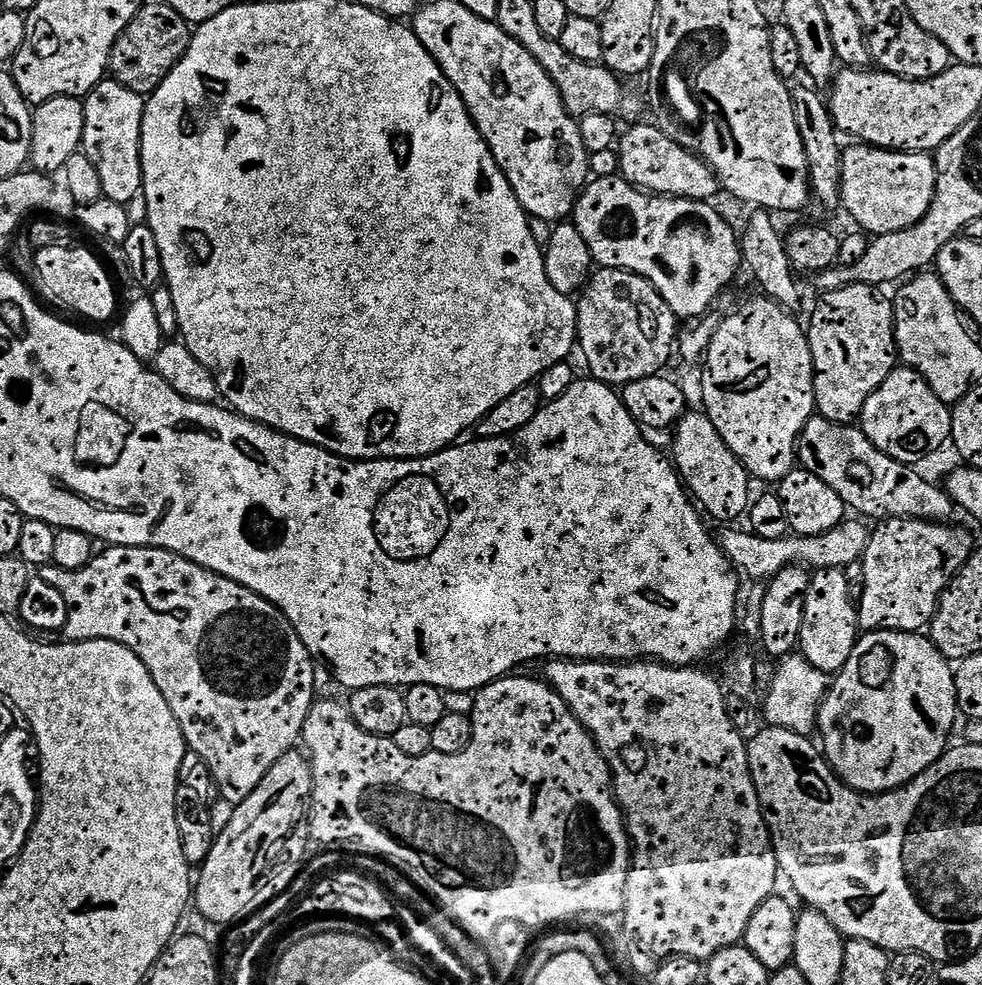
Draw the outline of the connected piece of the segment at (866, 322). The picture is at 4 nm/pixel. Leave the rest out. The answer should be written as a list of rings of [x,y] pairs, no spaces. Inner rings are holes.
[[[851,284],[833,292],[823,293],[820,305],[812,312],[812,325],[807,325],[808,345],[814,362],[814,394],[816,412],[830,422],[851,424],[859,421],[866,398],[882,386],[885,378],[898,364],[896,350],[896,310],[891,299],[870,284]]]

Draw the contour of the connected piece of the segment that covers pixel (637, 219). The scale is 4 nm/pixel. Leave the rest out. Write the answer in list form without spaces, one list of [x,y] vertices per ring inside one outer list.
[[[619,174],[593,179],[585,187],[576,204],[574,223],[599,267],[621,268],[649,280],[680,322],[695,322],[709,315],[708,307],[723,294],[724,288],[731,286],[740,268],[742,272],[737,229],[730,227],[705,201],[653,196]]]

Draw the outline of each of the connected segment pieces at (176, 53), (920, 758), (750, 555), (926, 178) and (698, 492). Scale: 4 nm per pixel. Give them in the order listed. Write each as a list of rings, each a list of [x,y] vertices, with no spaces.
[[[162,2],[145,3],[138,14],[116,39],[110,61],[111,75],[122,86],[141,94],[151,94],[174,70],[174,66],[186,54],[192,41],[193,29],[187,20],[170,6]]]
[[[864,632],[857,639],[846,666],[840,672],[835,673],[834,679],[831,681],[827,696],[824,697],[820,706],[818,732],[824,735],[822,752],[828,763],[832,765],[836,775],[845,784],[849,784],[855,792],[879,794],[904,787],[918,774],[925,772],[934,761],[940,759],[949,747],[948,735],[951,734],[952,727],[956,724],[956,718],[958,719],[958,709],[953,665],[936,649],[935,644],[927,635],[915,632]]]
[[[848,518],[845,519],[843,524],[821,536],[789,534],[778,541],[770,541],[767,538],[757,536],[751,530],[728,532],[725,536],[721,535],[719,541],[720,547],[724,549],[734,568],[743,573],[745,577],[747,577],[746,575],[753,576],[756,580],[767,582],[773,576],[777,576],[783,568],[795,564],[809,570],[822,568],[843,568],[848,570],[851,569],[851,564],[859,565],[864,559],[864,551],[868,545],[870,535],[870,528],[867,528],[863,523],[867,524],[860,518]]]
[[[852,142],[843,149],[843,156],[841,158],[841,196],[840,203],[843,210],[852,215],[852,220],[856,224],[861,224],[866,231],[872,232],[873,237],[885,236],[891,232],[898,230],[906,230],[910,226],[914,226],[926,213],[930,210],[930,206],[934,202],[936,194],[936,162],[931,155],[923,152],[889,152],[886,148],[874,148],[871,144],[861,144],[859,142]]]
[[[689,410],[684,413],[679,424],[675,425],[675,432],[676,445],[670,451],[670,456],[695,503],[716,520],[736,520],[740,515],[743,517],[750,508],[750,477],[734,450],[730,450],[722,434],[718,434],[714,422],[710,422],[710,418],[703,411]]]

